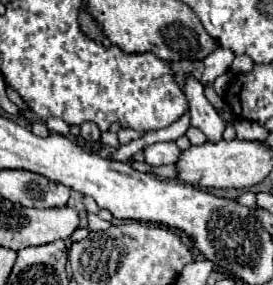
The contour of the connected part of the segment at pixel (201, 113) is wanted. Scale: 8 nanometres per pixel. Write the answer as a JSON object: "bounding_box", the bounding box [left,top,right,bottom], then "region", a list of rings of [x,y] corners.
{"bounding_box":[183,76,225,142],"region":[[[187,76],[185,78],[185,86],[183,92],[187,96],[189,102],[189,114],[191,114],[191,126],[203,130],[209,138],[209,142],[217,142],[221,140],[225,122],[221,120],[221,116],[217,114],[217,110],[213,108],[213,104],[205,98],[203,94],[203,84],[195,78],[195,76]]]}

